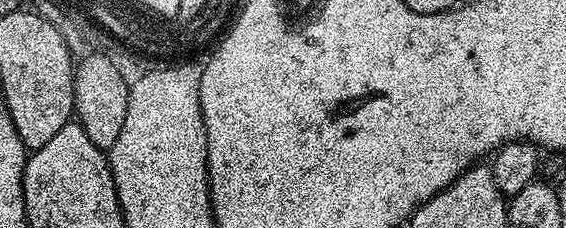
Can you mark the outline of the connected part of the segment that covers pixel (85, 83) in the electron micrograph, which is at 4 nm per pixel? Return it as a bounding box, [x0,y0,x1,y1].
[73,55,130,152]

